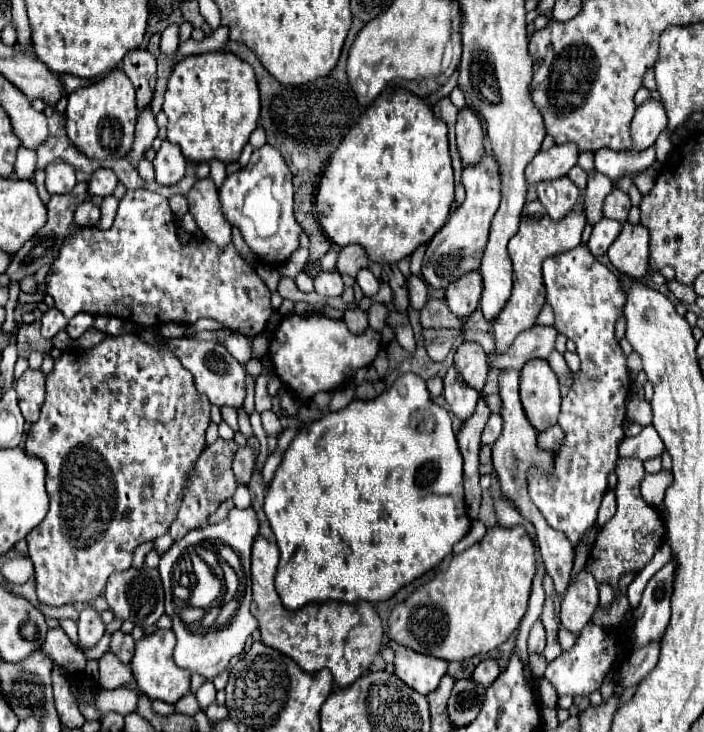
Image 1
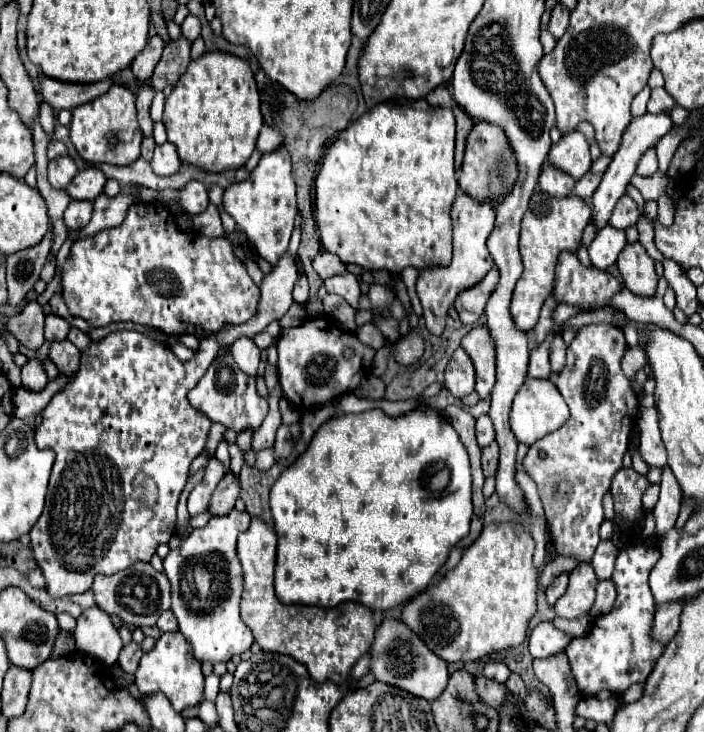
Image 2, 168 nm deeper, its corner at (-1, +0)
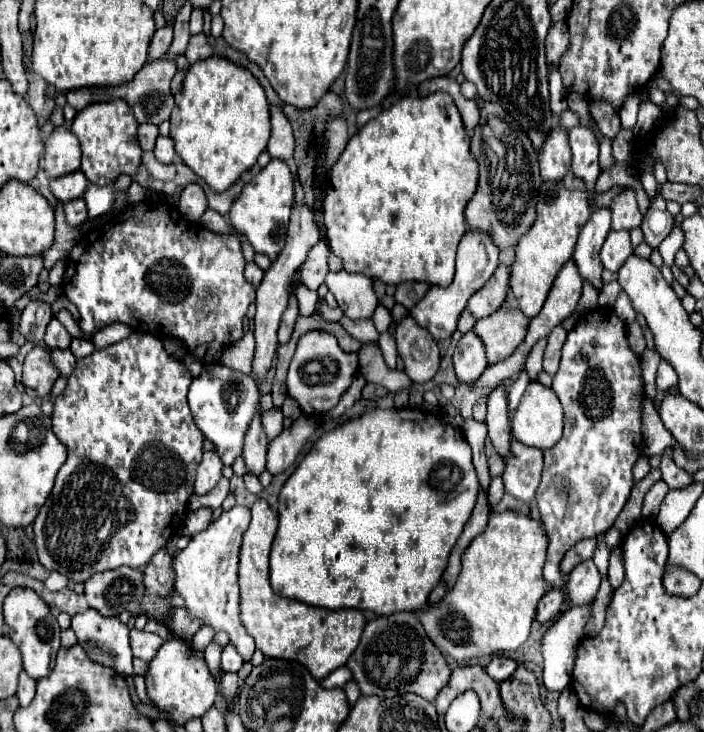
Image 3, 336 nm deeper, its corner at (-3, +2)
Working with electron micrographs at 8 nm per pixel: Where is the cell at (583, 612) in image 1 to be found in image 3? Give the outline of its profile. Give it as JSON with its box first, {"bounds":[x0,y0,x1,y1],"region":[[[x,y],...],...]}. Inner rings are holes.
{"bounds":[567,560,601,606],"region":[[[585,560],[567,578],[567,594],[569,594],[569,606],[583,606],[591,604],[595,600],[595,594],[601,584],[601,574],[593,560]]]}

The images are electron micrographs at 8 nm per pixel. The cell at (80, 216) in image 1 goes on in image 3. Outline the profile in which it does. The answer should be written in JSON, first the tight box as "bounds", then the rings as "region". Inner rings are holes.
{"bounds":[63,198,87,226],"region":[[[83,198],[65,202],[63,210],[65,210],[65,218],[71,226],[81,226],[87,220],[87,204]]]}

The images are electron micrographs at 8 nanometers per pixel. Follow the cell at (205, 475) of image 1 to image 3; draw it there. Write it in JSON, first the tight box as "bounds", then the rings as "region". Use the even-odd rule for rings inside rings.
{"bounds":[193,452,223,496],"region":[[[205,452],[203,454],[203,460],[197,468],[197,478],[195,478],[195,486],[193,486],[193,492],[203,496],[203,494],[209,494],[217,482],[221,480],[221,468],[223,468],[223,462],[221,458],[215,454],[215,452]]]}

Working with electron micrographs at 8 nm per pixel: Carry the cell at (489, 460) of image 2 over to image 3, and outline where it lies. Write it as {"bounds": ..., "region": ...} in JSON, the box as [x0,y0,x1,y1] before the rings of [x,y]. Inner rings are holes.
{"bounds":[485,440,505,476],"region":[[[491,440],[485,442],[485,454],[487,454],[487,464],[489,464],[489,474],[491,474],[491,476],[501,476],[501,474],[503,474],[503,468],[505,468],[505,462],[503,462],[503,458],[497,454],[497,450],[493,448]]]}

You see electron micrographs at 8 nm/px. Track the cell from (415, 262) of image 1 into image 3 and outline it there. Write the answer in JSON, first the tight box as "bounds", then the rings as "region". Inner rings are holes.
{"bounds":[399,316,440,383],"region":[[[409,316],[399,326],[399,356],[403,358],[407,376],[416,383],[431,380],[440,366],[437,342]]]}

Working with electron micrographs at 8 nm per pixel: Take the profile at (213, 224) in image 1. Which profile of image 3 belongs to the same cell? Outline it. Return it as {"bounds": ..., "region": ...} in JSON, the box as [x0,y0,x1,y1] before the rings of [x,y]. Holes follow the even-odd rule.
{"bounds":[179,184,207,222],"region":[[[187,184],[183,188],[181,200],[179,200],[179,210],[191,222],[197,222],[201,218],[201,214],[207,210],[207,198],[199,184]]]}

